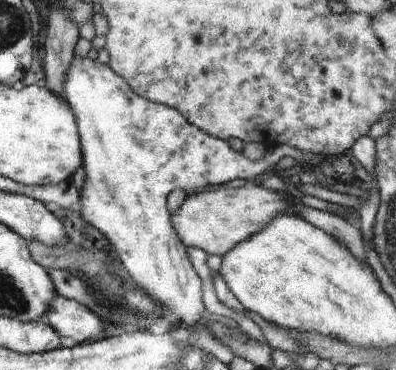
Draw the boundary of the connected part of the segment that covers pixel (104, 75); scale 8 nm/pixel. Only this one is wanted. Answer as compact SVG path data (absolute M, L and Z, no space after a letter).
M73 57L71 68L66 74L63 93L76 119L84 156L86 180L79 191L82 217L104 234L122 269L136 286L144 289L163 309L161 320L165 321L164 329L173 334L184 335L179 328L200 325L206 310L202 302L202 282L188 258L186 245L174 231L172 215L166 208L168 193L172 193L174 189L198 193L236 179L254 180L256 175L272 169L286 155L305 165L318 163L325 156L282 145L267 150L266 156L260 161L252 162L240 153L234 153L226 140L215 138L191 124L181 112L139 96L110 65L106 66L97 59Z

